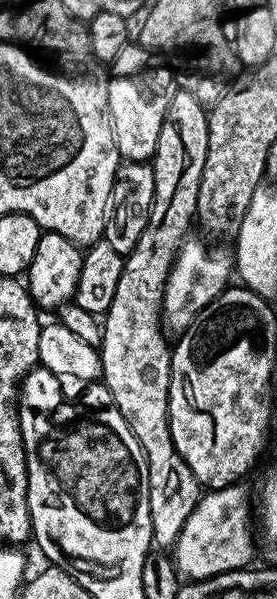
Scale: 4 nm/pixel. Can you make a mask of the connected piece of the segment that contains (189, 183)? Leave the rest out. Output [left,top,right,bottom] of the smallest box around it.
[99,89,209,549]

